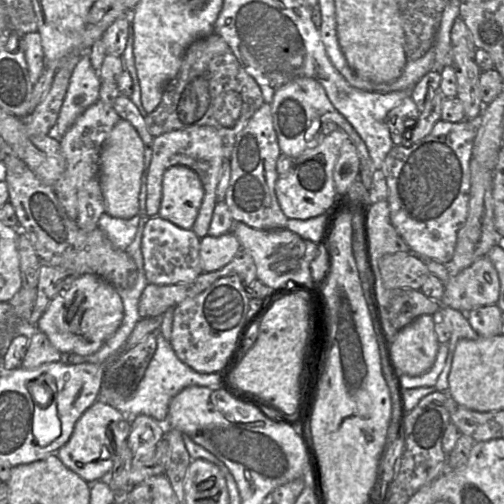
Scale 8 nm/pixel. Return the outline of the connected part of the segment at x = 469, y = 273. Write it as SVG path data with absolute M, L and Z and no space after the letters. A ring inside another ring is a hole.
M481 257L450 277L440 303L461 312L497 304L500 295L498 272L487 257Z

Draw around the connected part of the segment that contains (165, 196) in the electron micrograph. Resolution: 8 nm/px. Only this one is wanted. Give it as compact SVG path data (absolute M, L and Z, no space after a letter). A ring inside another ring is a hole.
M184 165L169 167L162 181L162 198L157 216L183 229L192 229L204 198L198 174Z

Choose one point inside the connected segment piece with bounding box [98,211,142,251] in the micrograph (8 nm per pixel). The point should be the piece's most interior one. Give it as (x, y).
(120, 232)

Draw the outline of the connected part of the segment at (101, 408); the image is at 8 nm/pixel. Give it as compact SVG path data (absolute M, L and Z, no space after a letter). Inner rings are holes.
M98 399L81 415L75 424L70 439L56 452L56 454L67 468L75 472L86 482L99 481L99 479L108 476L111 472L115 461L116 451L121 444L127 444L130 429L131 423L124 419L120 411Z

